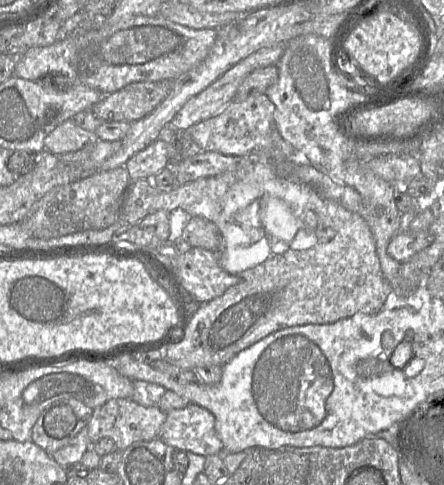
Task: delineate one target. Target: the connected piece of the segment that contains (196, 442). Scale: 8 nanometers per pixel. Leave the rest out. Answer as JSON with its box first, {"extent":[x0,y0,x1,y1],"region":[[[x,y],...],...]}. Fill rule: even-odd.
{"extent":[159,403,223,456],"region":[[[194,403],[166,413],[159,438],[175,450],[201,456],[223,455],[223,444],[215,431],[211,412]]]}

